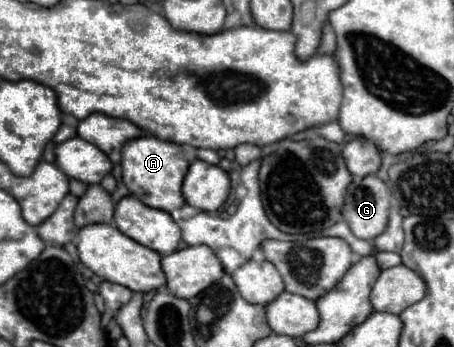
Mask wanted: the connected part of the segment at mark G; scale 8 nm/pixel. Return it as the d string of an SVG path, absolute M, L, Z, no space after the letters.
M354 177L346 191L342 219L350 225L356 237L372 241L388 223L390 199L392 193L380 177Z

